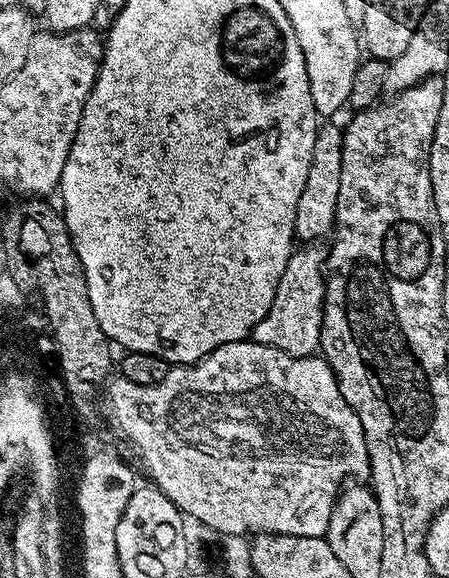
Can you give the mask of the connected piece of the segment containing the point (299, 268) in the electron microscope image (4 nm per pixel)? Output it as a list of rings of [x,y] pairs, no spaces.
[[[308,242],[292,250],[285,265],[285,273],[281,273],[281,281],[275,290],[273,305],[269,305],[269,313],[255,327],[254,342],[273,349],[281,349],[298,359],[319,351],[323,324],[325,264],[328,253],[328,248],[321,246],[323,245],[318,242]]]

